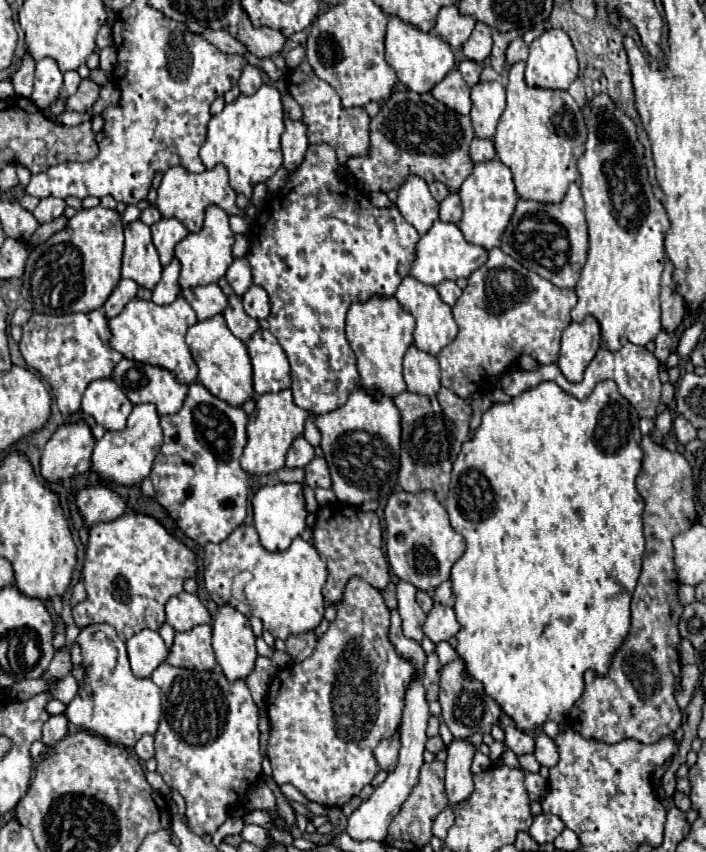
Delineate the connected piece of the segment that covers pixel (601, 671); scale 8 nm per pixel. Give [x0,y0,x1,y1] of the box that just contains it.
[444,381,644,731]

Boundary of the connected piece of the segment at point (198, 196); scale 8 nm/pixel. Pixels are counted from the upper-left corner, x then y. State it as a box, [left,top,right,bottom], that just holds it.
[156,165,242,233]

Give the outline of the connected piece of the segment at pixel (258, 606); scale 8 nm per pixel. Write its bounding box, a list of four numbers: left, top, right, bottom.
[204,525,326,641]

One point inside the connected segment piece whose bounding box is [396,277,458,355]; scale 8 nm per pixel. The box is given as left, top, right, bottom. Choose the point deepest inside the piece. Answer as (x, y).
(435, 328)

